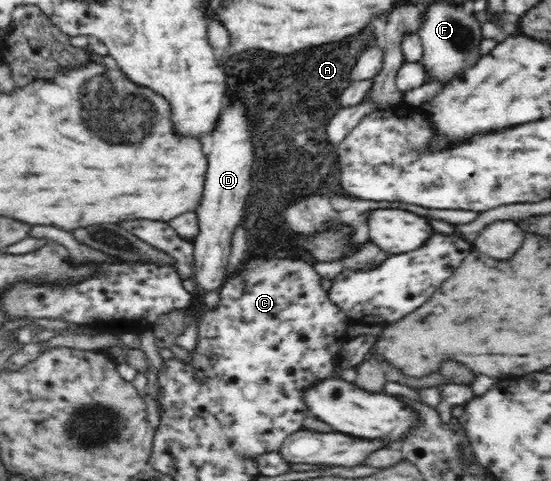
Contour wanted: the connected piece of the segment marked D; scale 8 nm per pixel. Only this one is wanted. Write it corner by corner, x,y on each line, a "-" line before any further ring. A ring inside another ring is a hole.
232,103
228,109
220,115
216,129
210,135
210,143
204,145
204,153
208,155
208,175
204,185
204,197
200,203
198,213
199,234
192,241
194,244
194,273
193,281
196,282
195,294
202,297
210,291
218,292
225,281
226,266
230,257
230,245
232,235
244,211
246,197
252,189
250,179
250,165
254,159
254,148
252,148
252,136
247,118
244,117
243,103

